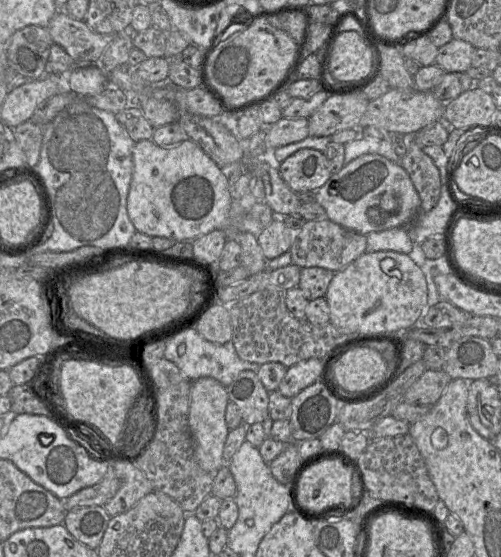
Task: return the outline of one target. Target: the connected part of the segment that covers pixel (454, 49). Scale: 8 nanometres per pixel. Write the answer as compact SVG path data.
M453 38L447 44L439 47L433 65L439 66L446 73L466 72L471 68L472 53L475 49L477 48L469 42Z

